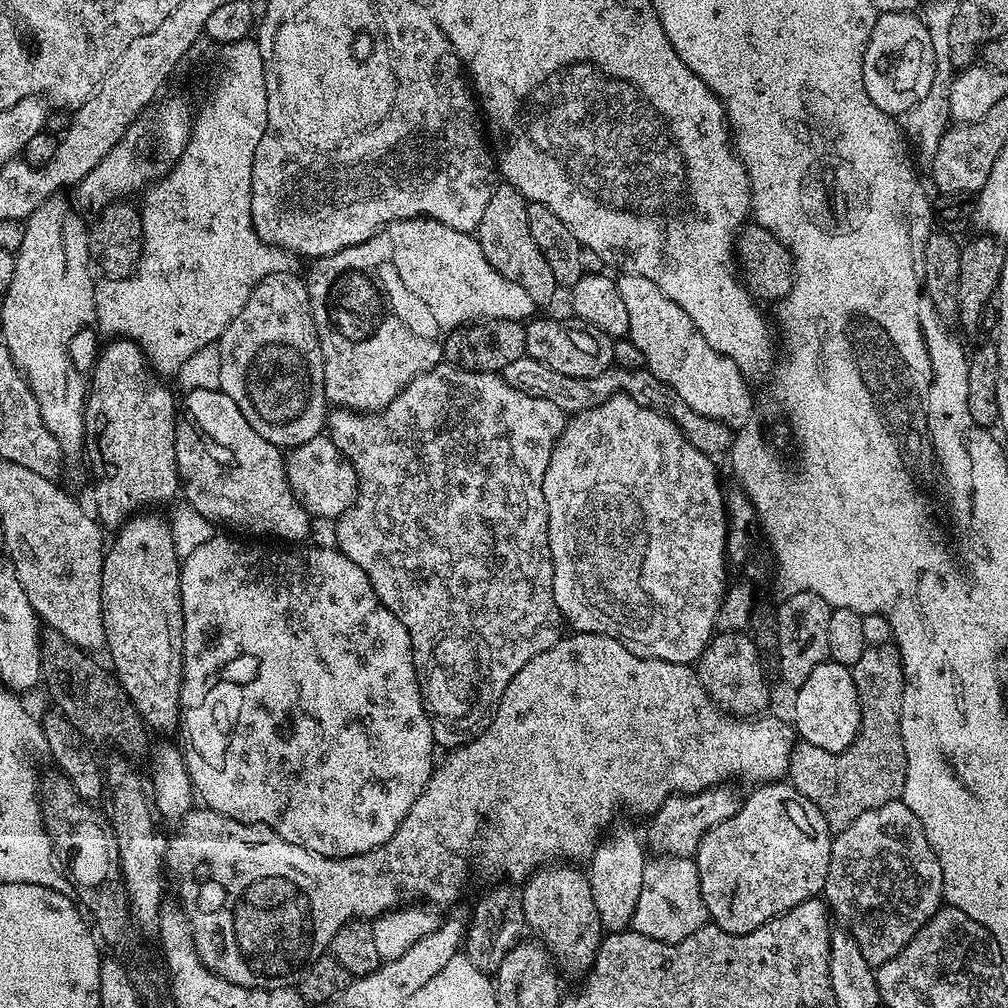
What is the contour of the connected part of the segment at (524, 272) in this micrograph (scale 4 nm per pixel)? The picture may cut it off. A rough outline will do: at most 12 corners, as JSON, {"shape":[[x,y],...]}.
{"shape":[[490,194],[474,235],[486,262],[538,306],[558,285],[530,235],[529,201]]}

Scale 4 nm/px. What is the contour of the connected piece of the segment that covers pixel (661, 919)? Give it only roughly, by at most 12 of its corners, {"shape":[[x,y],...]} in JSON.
{"shape":[[696,861],[645,863],[630,928],[680,944],[709,923]]}

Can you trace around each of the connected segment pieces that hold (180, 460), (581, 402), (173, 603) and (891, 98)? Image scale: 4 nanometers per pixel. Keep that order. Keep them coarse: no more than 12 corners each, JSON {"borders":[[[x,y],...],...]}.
{"borders":[[[219,388],[183,393],[183,499],[213,525],[304,542],[285,453]],[[525,355],[502,375],[565,414],[627,394],[669,416],[703,452],[727,453],[729,429],[692,410],[637,366],[570,378]],[[172,525],[107,545],[111,671],[153,733],[180,722],[181,561]],[[916,12],[877,15],[862,82],[878,110],[918,106],[930,30]]]}

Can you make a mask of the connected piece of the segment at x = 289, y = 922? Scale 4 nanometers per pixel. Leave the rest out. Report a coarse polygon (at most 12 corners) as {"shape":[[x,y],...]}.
{"shape":[[573,631],[382,846],[196,806],[164,849],[196,953],[293,987],[346,922],[472,860],[587,861],[619,808],[783,781],[791,723]]}

